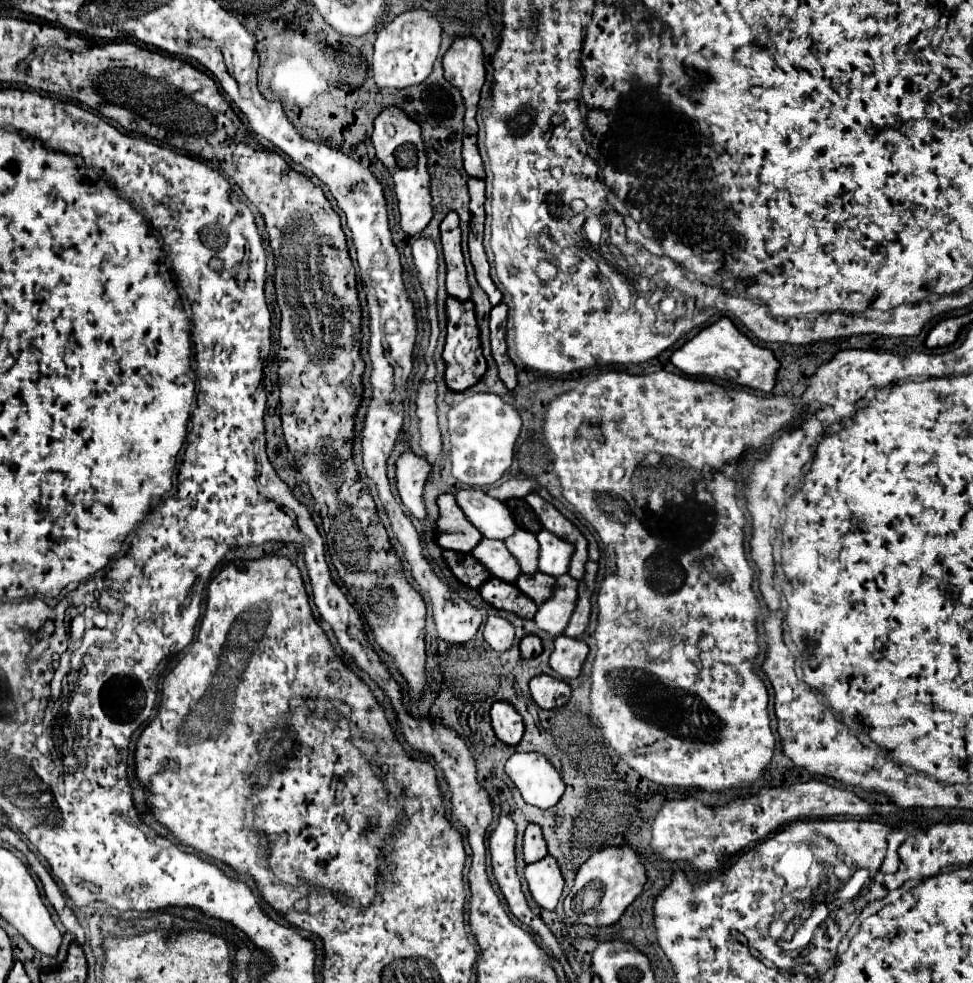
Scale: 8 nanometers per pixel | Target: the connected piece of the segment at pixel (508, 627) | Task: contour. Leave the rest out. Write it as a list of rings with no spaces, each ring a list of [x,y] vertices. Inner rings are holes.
[[[491,615],[485,623],[485,629],[483,629],[483,635],[485,635],[485,641],[495,649],[495,651],[507,651],[513,643],[513,637],[515,637],[515,629],[509,621],[501,619],[501,617],[495,617]]]

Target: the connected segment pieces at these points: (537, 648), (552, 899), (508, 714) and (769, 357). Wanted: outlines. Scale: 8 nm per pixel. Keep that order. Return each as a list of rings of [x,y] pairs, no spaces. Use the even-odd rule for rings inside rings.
[[[527,635],[527,637],[523,637],[521,643],[519,643],[519,651],[521,651],[521,657],[523,657],[523,659],[537,657],[537,655],[543,651],[541,639],[535,637],[535,635]]]
[[[547,855],[541,861],[527,865],[525,879],[527,879],[529,891],[531,891],[533,899],[537,901],[537,905],[541,909],[553,911],[557,907],[557,901],[559,901],[563,885],[565,885],[557,861],[551,855]]]
[[[497,701],[491,707],[491,725],[499,741],[515,747],[523,737],[523,719],[507,701]]]
[[[721,317],[713,325],[701,329],[693,339],[689,339],[683,347],[679,347],[671,355],[671,363],[685,375],[691,377],[711,377],[711,379],[731,379],[731,371],[735,371],[735,383],[757,389],[771,391],[775,385],[775,375],[779,369],[779,361],[775,359],[771,349],[759,347],[751,343],[727,317]]]

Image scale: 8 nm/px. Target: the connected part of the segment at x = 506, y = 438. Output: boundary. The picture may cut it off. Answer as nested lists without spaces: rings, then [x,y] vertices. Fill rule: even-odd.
[[[475,393],[463,399],[447,413],[449,421],[449,439],[451,439],[451,475],[455,479],[465,479],[465,485],[485,487],[495,483],[513,463],[515,439],[521,431],[521,417],[513,405],[507,405],[499,395],[493,393]]]

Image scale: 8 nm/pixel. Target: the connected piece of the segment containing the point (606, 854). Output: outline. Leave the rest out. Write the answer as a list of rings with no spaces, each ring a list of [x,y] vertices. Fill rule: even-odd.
[[[607,847],[589,857],[585,865],[579,867],[575,885],[565,897],[563,909],[573,923],[589,927],[609,927],[617,923],[623,911],[635,901],[645,885],[645,869],[637,861],[637,855],[629,847]]]

